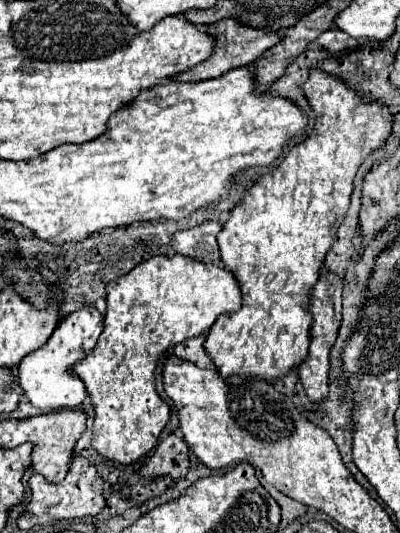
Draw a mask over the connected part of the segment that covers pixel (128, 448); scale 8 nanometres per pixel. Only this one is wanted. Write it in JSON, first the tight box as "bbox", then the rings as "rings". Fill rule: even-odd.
{"bbox":[74,254,242,464],"rings":[[[176,254],[174,258],[152,256],[126,276],[110,282],[106,286],[106,302],[106,326],[88,358],[74,366],[74,374],[86,384],[96,412],[92,426],[92,448],[116,464],[134,464],[154,450],[154,446],[158,446],[160,434],[170,420],[170,406],[156,392],[154,372],[160,356],[164,350],[170,350],[192,336],[206,334],[218,316],[238,312],[242,306],[240,286],[222,266],[202,264],[182,254]]]}

